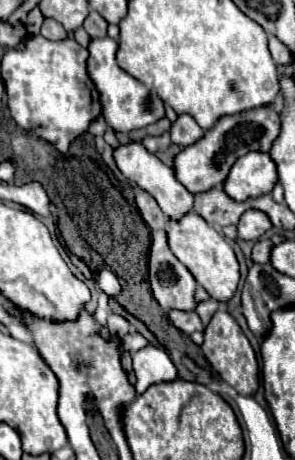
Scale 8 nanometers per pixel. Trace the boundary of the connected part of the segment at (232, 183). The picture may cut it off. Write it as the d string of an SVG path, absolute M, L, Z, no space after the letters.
M249 152L233 164L223 190L233 200L241 202L247 198L271 194L277 180L277 164L273 164L269 152Z

